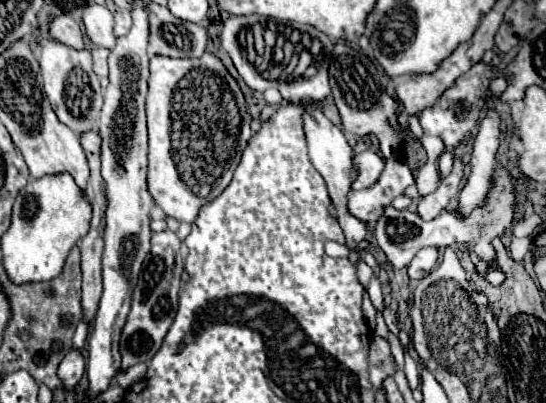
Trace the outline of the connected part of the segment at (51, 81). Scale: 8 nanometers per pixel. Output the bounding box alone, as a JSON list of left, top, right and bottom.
[39,38,103,134]

